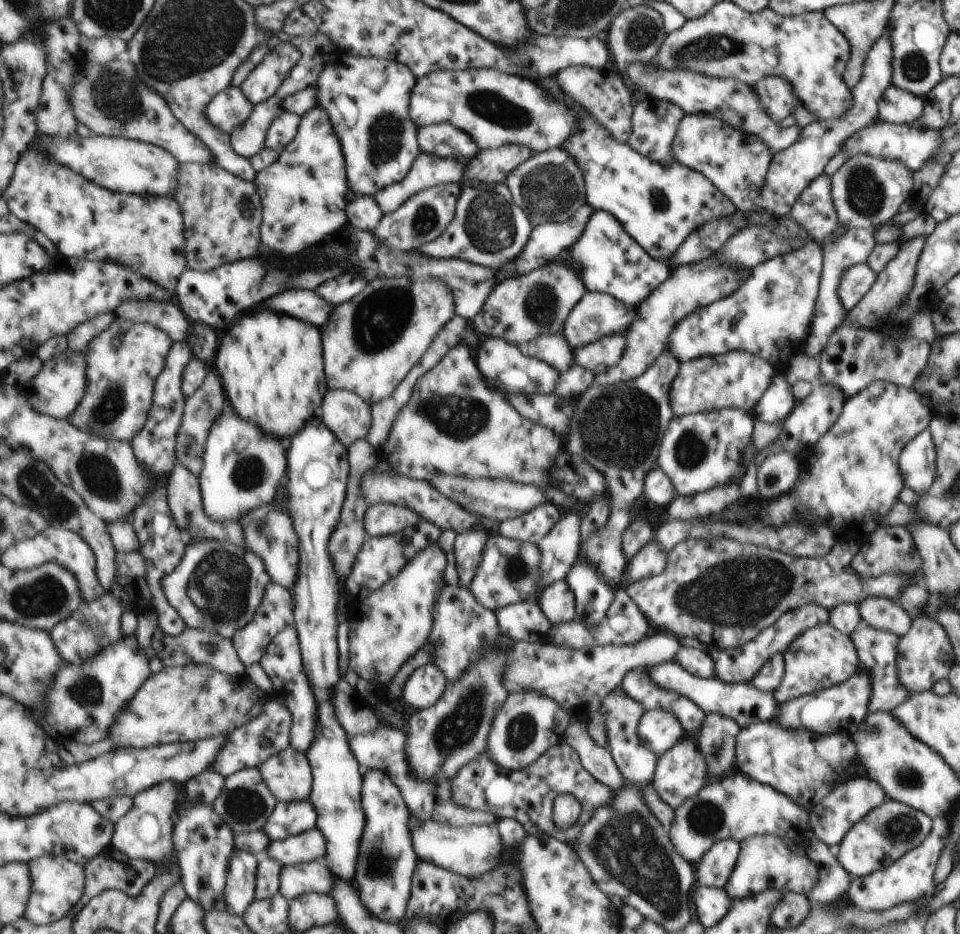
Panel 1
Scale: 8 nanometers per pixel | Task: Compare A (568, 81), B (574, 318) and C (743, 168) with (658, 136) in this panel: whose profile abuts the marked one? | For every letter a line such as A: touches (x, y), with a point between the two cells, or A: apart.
A: touches (630, 123)
B: apart
C: touches (674, 136)

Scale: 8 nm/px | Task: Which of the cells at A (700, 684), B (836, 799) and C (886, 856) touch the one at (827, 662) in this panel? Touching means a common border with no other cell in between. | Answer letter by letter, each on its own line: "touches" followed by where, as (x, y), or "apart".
A: touches (774, 699)
B: apart
C: apart

